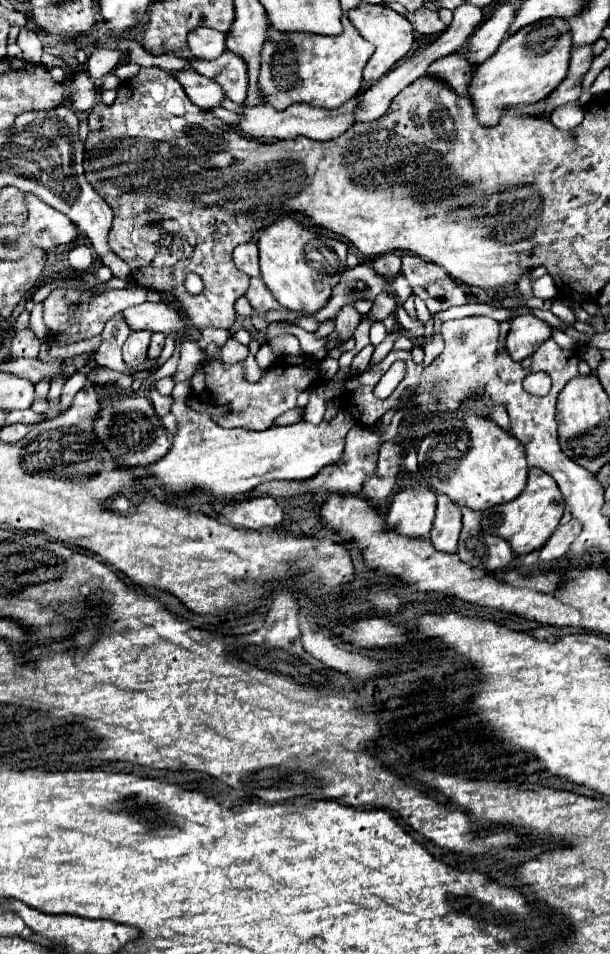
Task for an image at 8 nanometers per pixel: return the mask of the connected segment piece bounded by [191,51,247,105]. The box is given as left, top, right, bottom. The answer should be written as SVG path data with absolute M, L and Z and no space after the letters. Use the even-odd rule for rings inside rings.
M223 53L215 61L199 61L191 59L191 69L197 73L213 79L221 85L223 93L233 103L243 103L247 97L247 69L243 69L243 61L235 57L233 53Z

